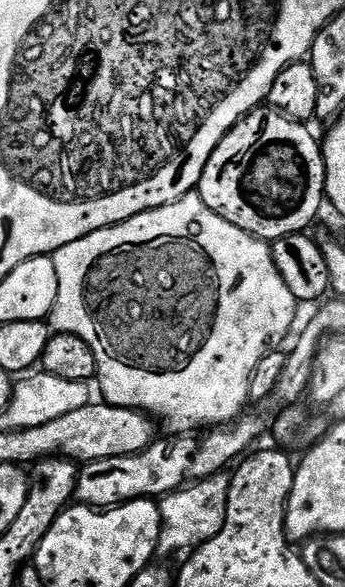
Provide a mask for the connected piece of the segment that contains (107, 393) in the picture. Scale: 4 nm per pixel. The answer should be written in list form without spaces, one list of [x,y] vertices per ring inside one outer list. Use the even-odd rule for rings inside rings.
[[[197,192],[164,207],[144,211],[132,219],[121,221],[118,225],[92,231],[92,235],[84,235],[84,239],[76,239],[76,243],[68,243],[68,247],[57,249],[52,258],[59,279],[59,295],[48,316],[51,330],[80,335],[80,339],[84,339],[84,343],[92,347],[92,355],[96,355],[98,364],[96,385],[102,388],[101,400],[105,404],[140,409],[143,413],[149,413],[161,424],[163,421],[174,435],[193,433],[203,427],[229,425],[231,421],[238,420],[247,408],[246,403],[251,400],[250,384],[260,359],[264,359],[264,355],[275,347],[281,346],[278,344],[289,335],[290,328],[294,325],[294,316],[300,309],[292,291],[288,291],[284,279],[280,279],[280,271],[276,271],[273,248],[261,237],[254,237],[248,231],[228,223],[228,219],[216,215],[216,211],[212,211],[203,203]]]

